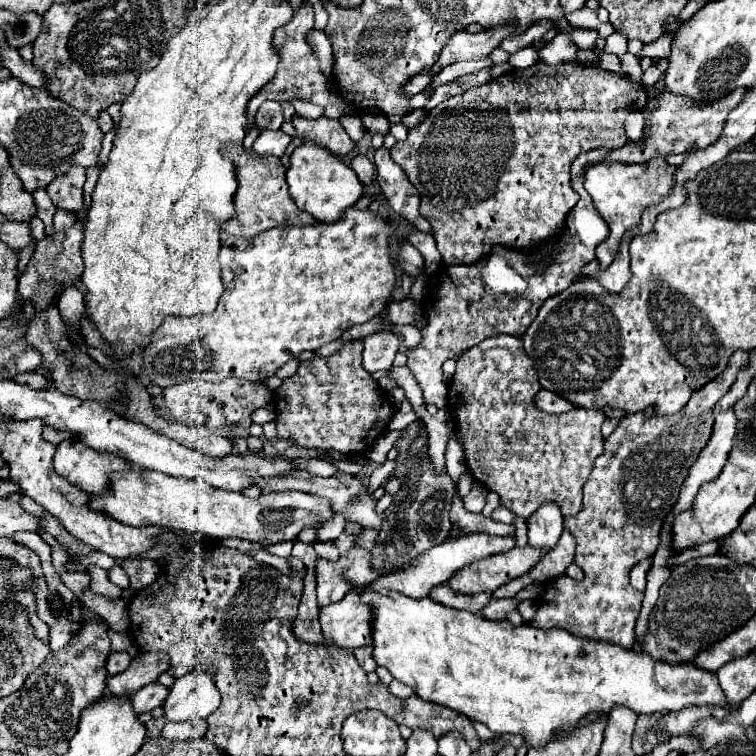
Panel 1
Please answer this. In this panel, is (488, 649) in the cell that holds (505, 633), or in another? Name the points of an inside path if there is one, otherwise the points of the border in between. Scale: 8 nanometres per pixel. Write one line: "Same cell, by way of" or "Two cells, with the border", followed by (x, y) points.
Same cell, by way of (494, 638)

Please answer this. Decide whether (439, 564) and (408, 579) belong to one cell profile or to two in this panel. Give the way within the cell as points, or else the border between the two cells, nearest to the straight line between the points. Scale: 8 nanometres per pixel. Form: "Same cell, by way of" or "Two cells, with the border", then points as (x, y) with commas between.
Same cell, by way of (424, 571)

